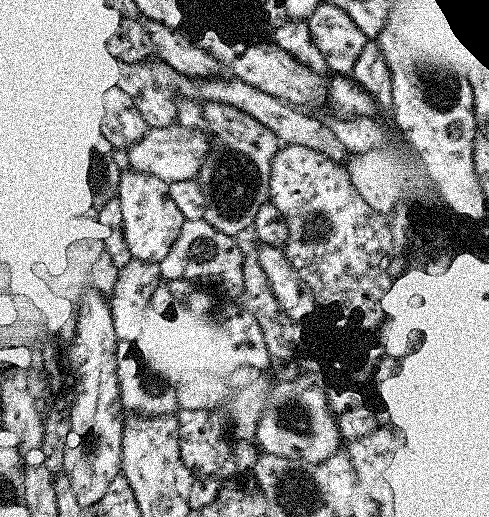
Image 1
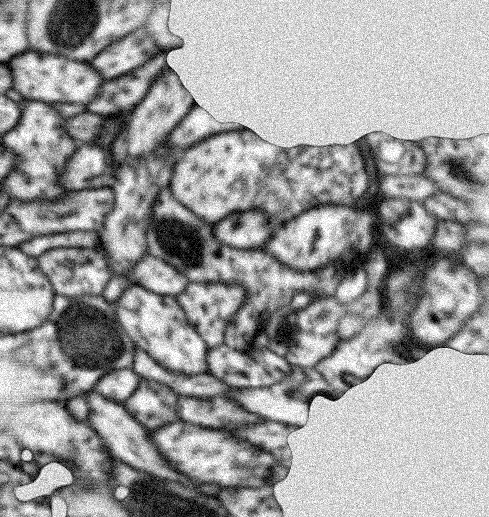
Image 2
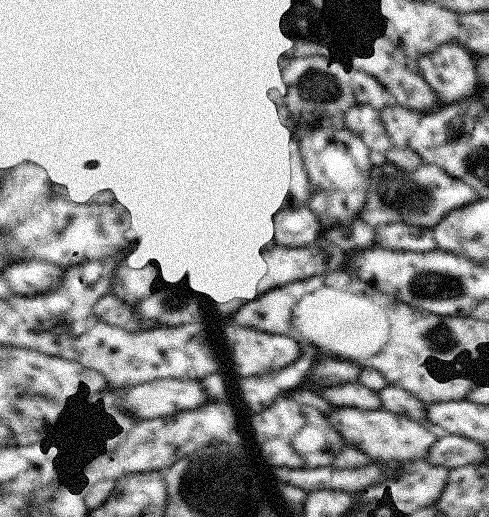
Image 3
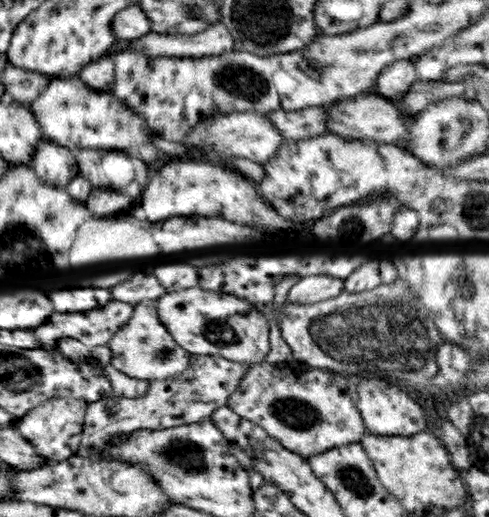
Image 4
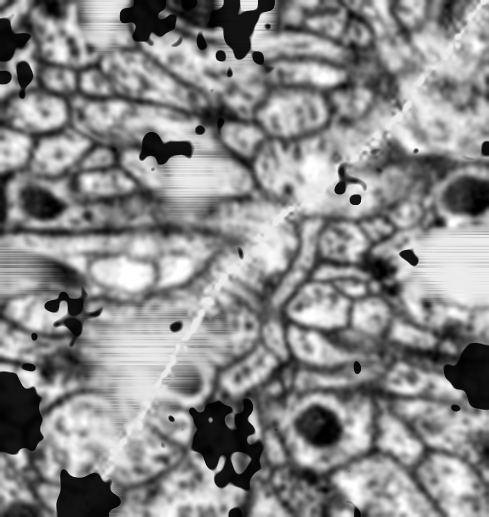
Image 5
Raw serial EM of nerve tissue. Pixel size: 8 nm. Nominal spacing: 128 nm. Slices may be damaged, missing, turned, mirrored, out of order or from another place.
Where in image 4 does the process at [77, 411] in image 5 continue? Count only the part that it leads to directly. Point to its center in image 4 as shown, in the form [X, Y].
[54, 427]

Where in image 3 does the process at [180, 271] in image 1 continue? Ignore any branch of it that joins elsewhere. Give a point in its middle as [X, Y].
[298, 227]

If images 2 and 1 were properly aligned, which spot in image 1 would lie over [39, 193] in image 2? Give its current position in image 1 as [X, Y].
[156, 43]

